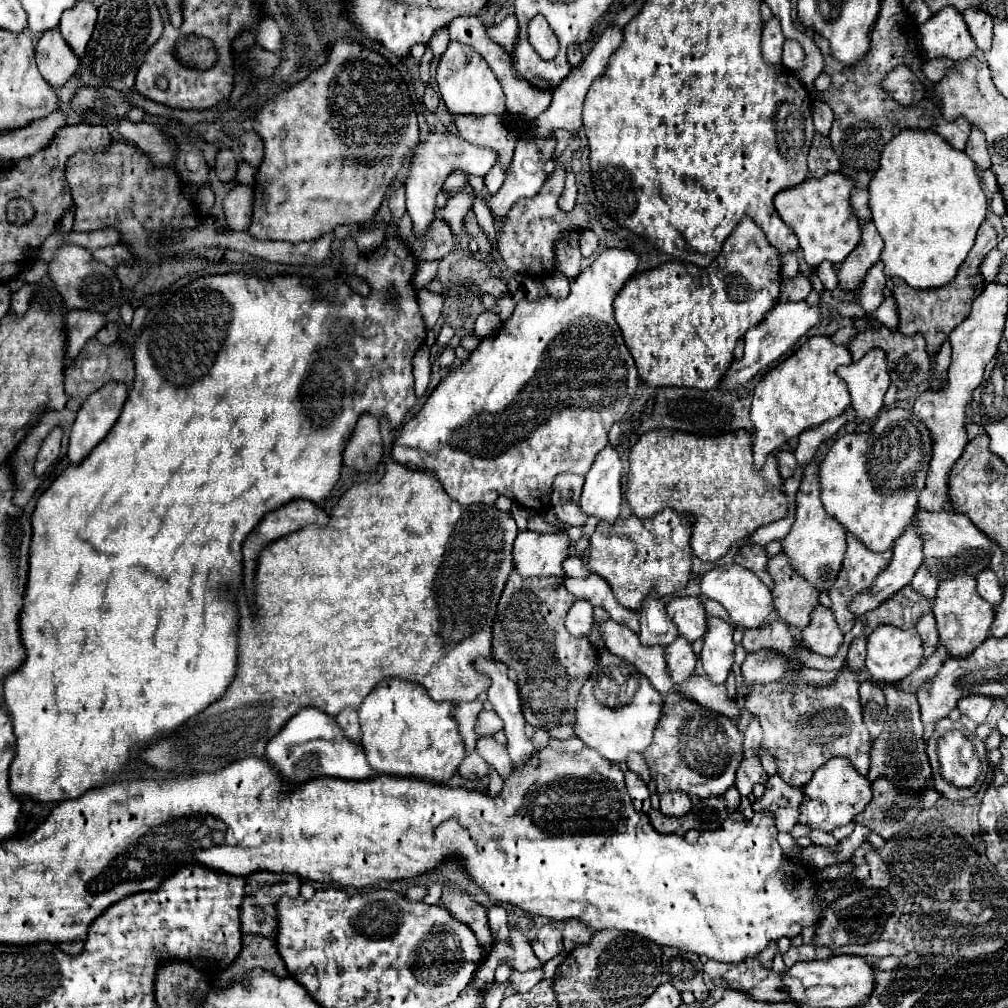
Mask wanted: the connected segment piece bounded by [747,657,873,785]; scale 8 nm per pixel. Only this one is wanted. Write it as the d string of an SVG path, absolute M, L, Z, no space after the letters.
M795 657L789 659L789 671L775 683L753 687L749 695L751 707L765 707L765 713L753 711L759 719L765 719L765 737L761 749L769 749L779 767L779 775L791 785L805 785L811 775L827 763L831 757L845 757L857 767L859 773L869 769L871 735L863 725L859 703L859 671L847 663L841 667L837 679L825 687L813 687L807 683L795 683L793 677L803 671L803 663Z

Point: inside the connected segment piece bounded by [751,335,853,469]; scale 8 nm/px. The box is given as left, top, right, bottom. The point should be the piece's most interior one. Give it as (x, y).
(804, 391)

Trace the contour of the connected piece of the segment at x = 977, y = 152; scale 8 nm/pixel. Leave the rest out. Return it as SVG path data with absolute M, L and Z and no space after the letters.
M971 127L965 153L973 159L973 163L975 163L979 169L987 169L987 167L991 165L989 153L987 153L987 147L985 147L985 135L983 135L983 131L981 131L979 127Z

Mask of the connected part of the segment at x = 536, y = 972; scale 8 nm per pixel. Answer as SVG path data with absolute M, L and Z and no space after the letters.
M537 967L537 969L531 969L531 971L525 971L525 973L519 973L519 971L513 971L509 981L511 985L521 991L521 993L527 993L533 985L537 985L539 981L543 979L543 967Z

